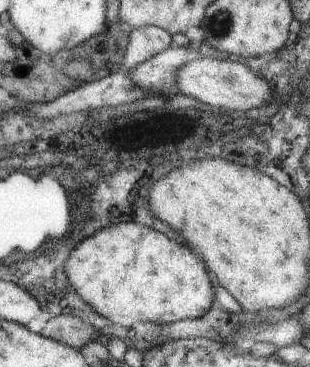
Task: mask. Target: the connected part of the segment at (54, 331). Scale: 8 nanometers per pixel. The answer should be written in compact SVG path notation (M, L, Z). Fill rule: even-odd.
M61 314L48 320L39 334L69 347L81 349L86 343L95 340L100 333L78 317Z

